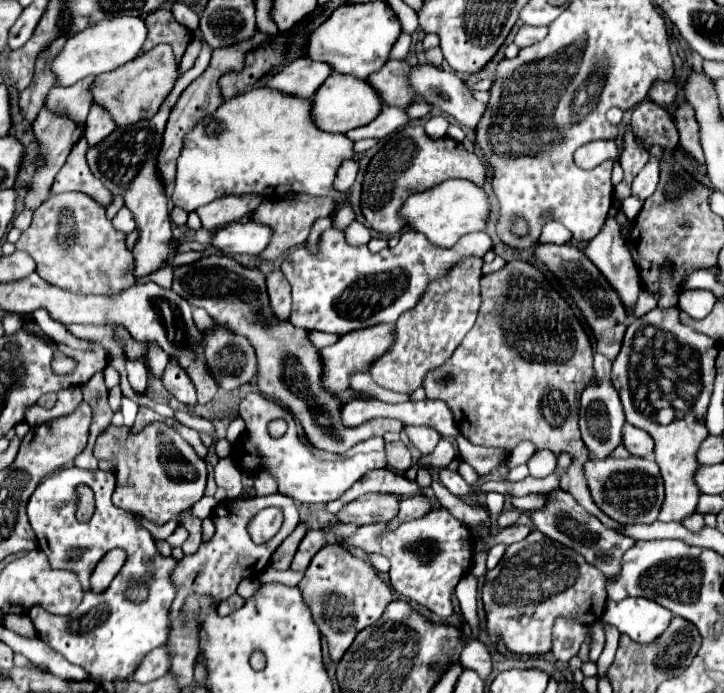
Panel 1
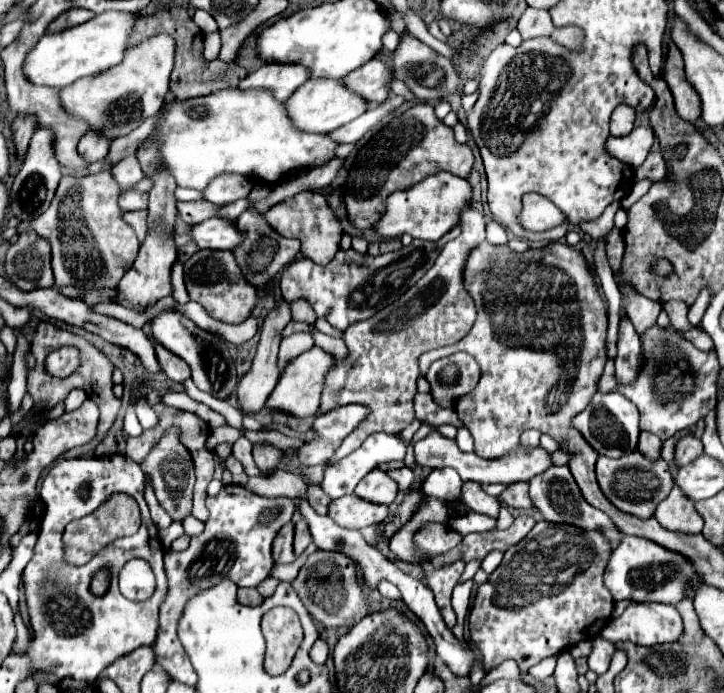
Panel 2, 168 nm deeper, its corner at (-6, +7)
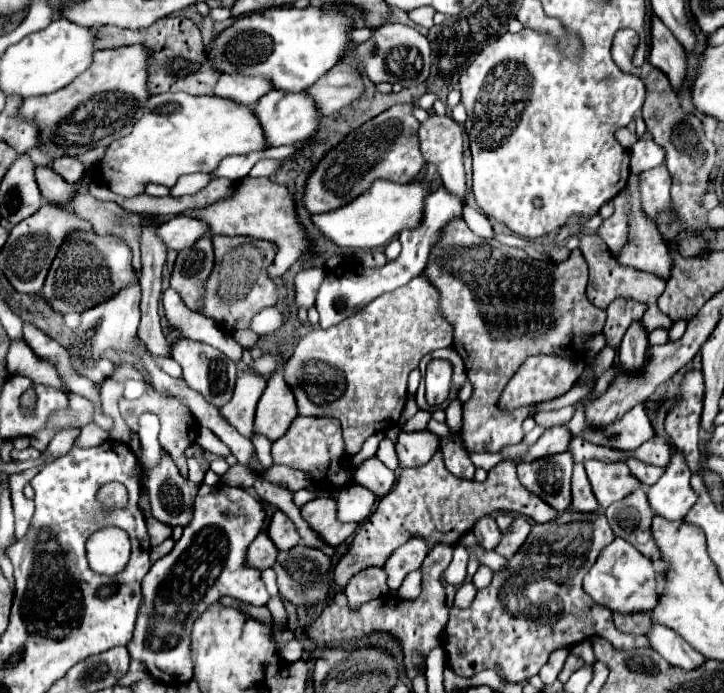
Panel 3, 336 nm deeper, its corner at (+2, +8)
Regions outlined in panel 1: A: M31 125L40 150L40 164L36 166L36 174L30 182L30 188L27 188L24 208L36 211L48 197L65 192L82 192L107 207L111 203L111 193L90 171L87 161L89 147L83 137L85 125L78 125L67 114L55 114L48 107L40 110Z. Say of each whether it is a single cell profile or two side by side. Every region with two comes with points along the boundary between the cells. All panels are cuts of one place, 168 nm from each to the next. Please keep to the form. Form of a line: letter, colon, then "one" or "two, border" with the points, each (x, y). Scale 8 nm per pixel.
A: two, border (82, 137), (71, 147), (59, 168), (49, 189), (49, 196)

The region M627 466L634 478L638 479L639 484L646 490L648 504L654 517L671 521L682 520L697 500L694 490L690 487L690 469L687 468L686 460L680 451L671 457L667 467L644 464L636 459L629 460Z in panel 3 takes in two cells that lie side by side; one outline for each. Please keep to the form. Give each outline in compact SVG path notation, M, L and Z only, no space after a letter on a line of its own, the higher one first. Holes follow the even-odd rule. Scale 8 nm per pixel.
M677 451L656 484L645 488L654 517L671 521L682 520L697 500L690 487L691 472L682 452Z
M636 459L629 460L627 466L630 472L633 473L634 478L639 480L639 484L644 489L656 484L665 471L665 467L644 464Z

